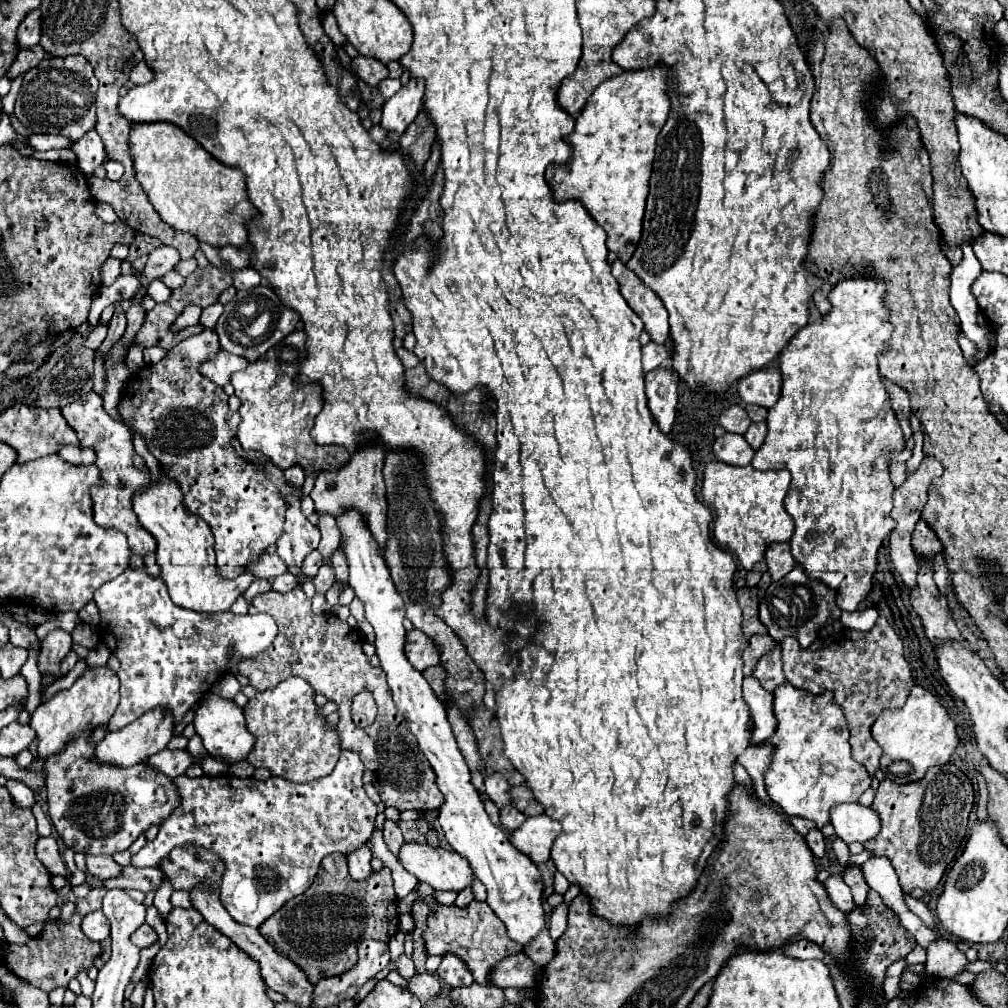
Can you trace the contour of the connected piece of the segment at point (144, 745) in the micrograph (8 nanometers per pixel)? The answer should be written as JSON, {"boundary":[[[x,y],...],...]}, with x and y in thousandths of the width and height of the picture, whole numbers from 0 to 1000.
{"boundary":[[[154,702],[154,704],[148,704],[146,708],[142,708],[142,712],[136,712],[134,716],[130,716],[130,720],[116,724],[116,726],[108,726],[106,730],[104,730],[106,724],[101,721],[95,722],[90,735],[94,739],[96,738],[98,756],[116,758],[116,760],[132,760],[136,756],[144,756],[150,748],[160,746],[172,732],[172,722],[174,722],[172,708],[166,706],[164,702]]]}

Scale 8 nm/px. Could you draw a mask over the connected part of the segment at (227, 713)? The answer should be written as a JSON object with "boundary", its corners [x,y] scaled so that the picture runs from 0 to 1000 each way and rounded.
{"boundary":[[[207,688],[205,694],[193,704],[191,720],[201,734],[201,740],[205,744],[205,748],[217,750],[225,758],[235,758],[235,756],[245,754],[245,750],[249,748],[249,744],[253,740],[253,730],[243,720],[241,704],[237,700],[233,700],[233,696],[221,694],[215,688]]]}

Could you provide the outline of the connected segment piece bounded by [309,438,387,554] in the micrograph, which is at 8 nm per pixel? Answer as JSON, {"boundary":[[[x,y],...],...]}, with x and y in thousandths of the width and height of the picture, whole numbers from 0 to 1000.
{"boundary":[[[362,435],[364,438],[348,452],[344,462],[338,462],[330,470],[316,470],[311,482],[311,488],[307,490],[311,498],[314,496],[316,510],[328,510],[330,514],[338,512],[342,506],[354,506],[360,514],[364,524],[368,526],[376,548],[382,550],[384,542],[384,496],[382,496],[382,478],[380,478],[380,456],[382,456],[382,444],[372,435]]]}

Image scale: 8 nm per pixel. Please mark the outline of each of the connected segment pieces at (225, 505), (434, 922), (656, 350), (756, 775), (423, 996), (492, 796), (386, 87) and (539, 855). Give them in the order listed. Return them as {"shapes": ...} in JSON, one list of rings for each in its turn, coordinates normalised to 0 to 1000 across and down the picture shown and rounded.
{"shapes":[[[[203,325],[195,333],[182,337],[174,345],[170,345],[160,359],[142,363],[140,367],[130,371],[116,407],[122,421],[142,433],[148,448],[160,458],[166,474],[178,480],[184,504],[199,512],[211,526],[217,569],[223,573],[235,573],[237,569],[241,569],[241,562],[245,562],[245,556],[253,554],[253,550],[259,550],[275,538],[277,530],[281,528],[285,500],[281,498],[275,482],[265,476],[263,468],[247,458],[241,458],[241,454],[231,446],[229,435],[235,429],[237,411],[227,407],[225,391],[221,389],[221,385],[213,383],[197,371],[197,361],[205,353],[213,351],[213,347],[217,345],[217,335],[213,327],[207,325]]],[[[428,889],[422,891],[422,895],[426,897],[424,921],[420,925],[424,948],[451,946],[467,962],[471,974],[483,976],[485,960],[491,954],[495,954],[495,950],[513,946],[517,942],[517,938],[513,935],[507,935],[507,931],[503,931],[503,923],[501,923],[499,915],[495,915],[495,911],[491,911],[489,903],[481,895],[469,893],[463,901],[453,901],[451,897],[438,899]]],[[[644,339],[642,343],[638,343],[638,367],[640,369],[650,367],[652,363],[662,359],[662,353],[664,353],[664,347],[660,341]]],[[[745,738],[731,752],[731,756],[745,768],[745,772],[749,776],[751,792],[761,800],[767,800],[767,796],[763,796],[763,790],[761,790],[759,780],[757,780],[757,764],[761,762],[761,756],[765,754],[763,744],[765,744],[765,740],[749,740],[749,738]]],[[[412,966],[408,972],[406,972],[406,982],[418,992],[418,994],[424,994],[426,990],[434,988],[436,984],[436,970],[432,970],[432,966]]],[[[489,768],[481,774],[481,786],[485,790],[485,794],[497,804],[501,802],[505,796],[507,796],[507,790],[505,790],[505,780],[503,780],[503,774],[497,770],[497,768]]],[[[384,77],[384,79],[380,79],[380,81],[376,83],[376,91],[380,93],[382,99],[386,99],[396,87],[398,87],[398,79],[390,79],[390,77]]],[[[541,808],[523,812],[517,821],[507,827],[507,837],[525,849],[531,857],[539,857],[545,853],[547,835],[555,829],[557,819],[555,815],[543,812]]]]}

